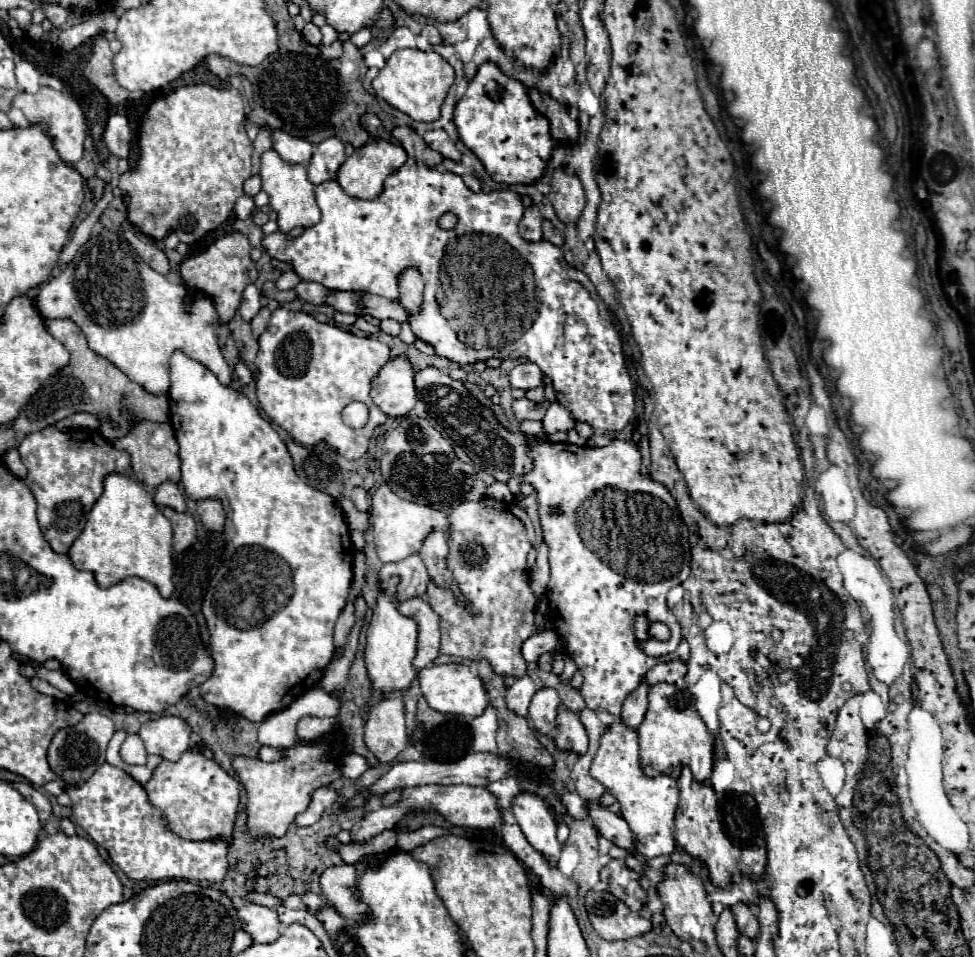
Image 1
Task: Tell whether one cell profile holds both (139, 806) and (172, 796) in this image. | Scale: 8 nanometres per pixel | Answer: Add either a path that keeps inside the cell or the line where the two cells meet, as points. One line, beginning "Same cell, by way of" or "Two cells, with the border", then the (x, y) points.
Two cells, with the border (143, 785), (151, 804), (154, 804), (159, 810), (163, 811), (165, 818), (168, 820), (169, 828), (177, 836), (187, 840), (206, 840)

